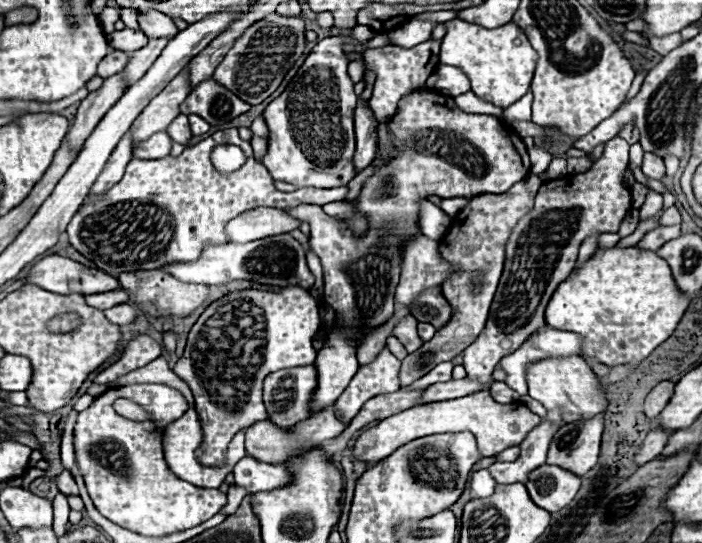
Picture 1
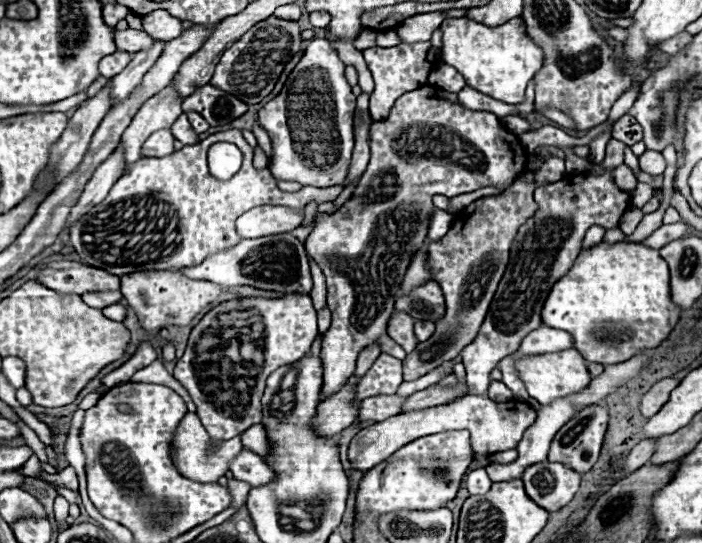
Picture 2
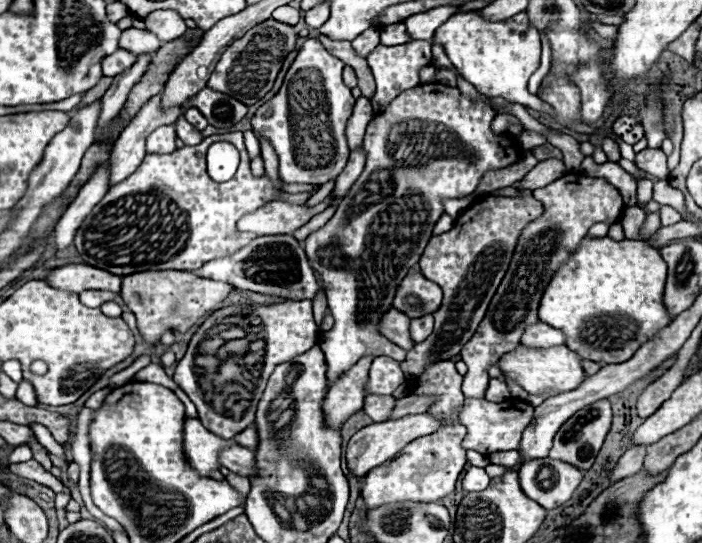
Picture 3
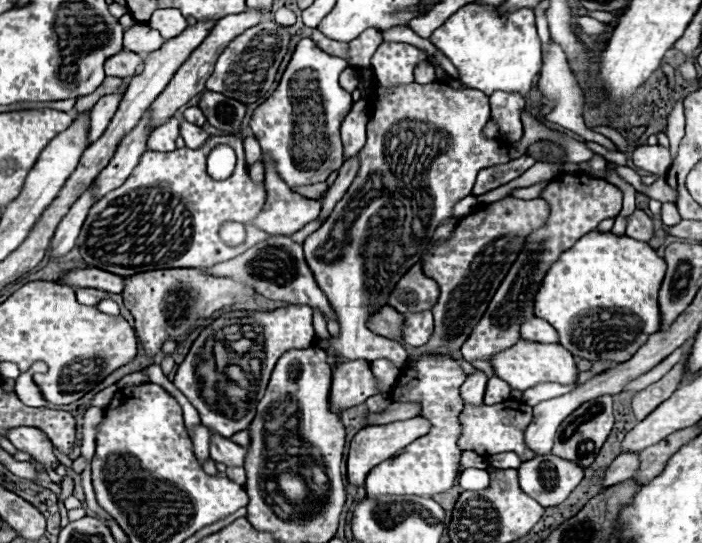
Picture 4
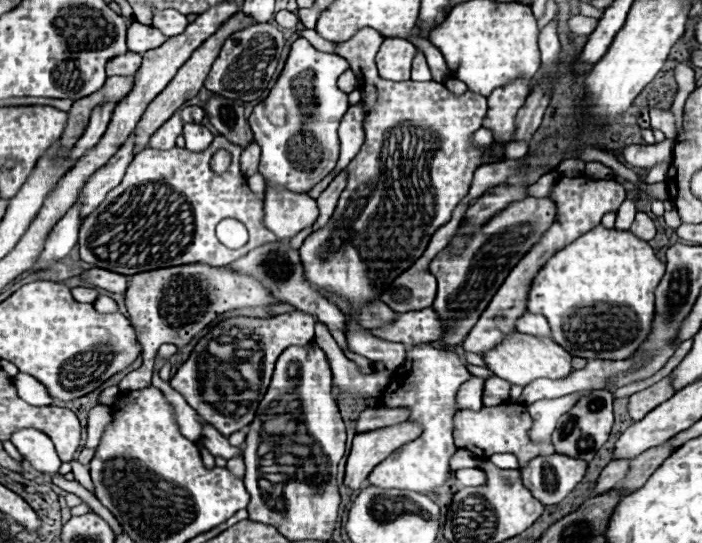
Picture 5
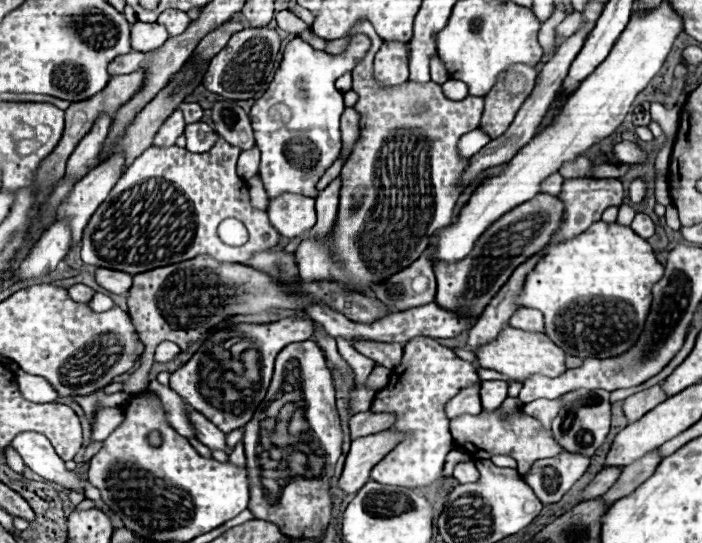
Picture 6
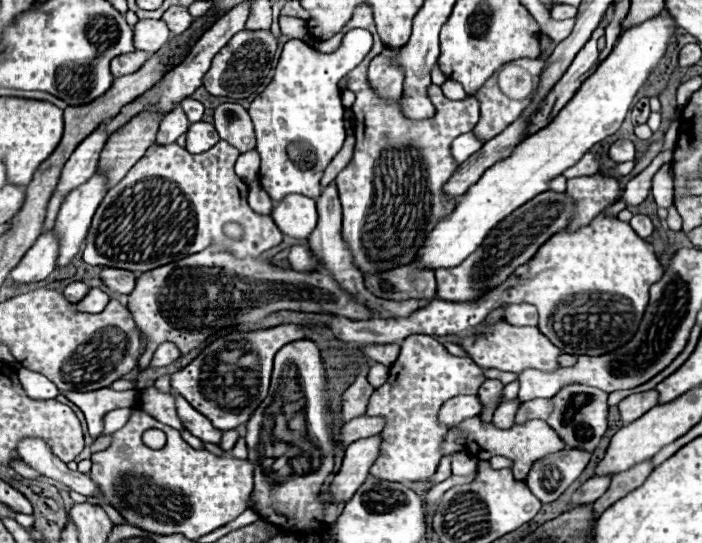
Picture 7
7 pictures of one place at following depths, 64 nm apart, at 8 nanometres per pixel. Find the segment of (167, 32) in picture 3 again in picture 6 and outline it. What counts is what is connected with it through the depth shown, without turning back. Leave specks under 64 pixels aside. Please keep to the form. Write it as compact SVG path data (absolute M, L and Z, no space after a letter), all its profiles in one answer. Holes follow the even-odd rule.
M170 8L170 10L164 10L164 12L158 16L156 22L158 22L158 24L164 24L170 36L180 36L180 34L190 26L192 20L186 16L186 12Z

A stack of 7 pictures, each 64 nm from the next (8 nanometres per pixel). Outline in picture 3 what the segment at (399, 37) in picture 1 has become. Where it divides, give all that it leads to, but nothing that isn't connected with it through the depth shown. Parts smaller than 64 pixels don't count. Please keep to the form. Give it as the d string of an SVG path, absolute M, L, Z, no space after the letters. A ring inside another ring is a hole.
M438 6L438 10L430 10L426 14L414 14L414 18L406 18L406 30L414 40L432 40L438 26L442 26L452 14L456 14L460 6Z

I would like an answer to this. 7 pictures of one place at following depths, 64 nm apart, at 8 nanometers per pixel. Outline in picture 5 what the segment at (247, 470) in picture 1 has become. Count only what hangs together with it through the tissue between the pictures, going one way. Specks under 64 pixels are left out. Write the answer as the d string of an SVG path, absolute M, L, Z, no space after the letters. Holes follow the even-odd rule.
M200 420L202 422L202 442L204 446L214 454L214 456L222 456L226 460L238 456L238 448L236 446L230 446L228 438L218 434L218 430L214 430L214 426L210 426L208 422Z

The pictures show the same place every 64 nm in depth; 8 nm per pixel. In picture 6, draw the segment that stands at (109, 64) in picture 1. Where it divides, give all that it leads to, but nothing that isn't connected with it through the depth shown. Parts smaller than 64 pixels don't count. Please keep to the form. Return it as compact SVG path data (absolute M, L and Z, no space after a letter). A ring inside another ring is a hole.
M130 52L130 54L124 54L124 56L118 56L118 58L114 58L112 62L110 62L110 66L108 66L108 72L110 72L110 76L120 76L120 74L132 74L134 70L138 70L138 68L142 68L142 62L144 62L144 54L134 54L134 52Z

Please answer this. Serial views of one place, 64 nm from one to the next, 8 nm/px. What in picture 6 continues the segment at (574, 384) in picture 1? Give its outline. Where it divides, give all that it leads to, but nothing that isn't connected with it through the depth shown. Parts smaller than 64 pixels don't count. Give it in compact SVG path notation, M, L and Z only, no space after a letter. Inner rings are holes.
M506 326L506 330L502 330L498 340L488 342L486 346L480 346L478 350L474 350L474 354L476 354L480 368L490 368L500 374L506 374L514 382L522 382L530 374L544 374L544 376L554 378L566 370L564 350L560 346L554 346L554 342L550 342L550 338L546 338L546 334L514 330L512 326Z

